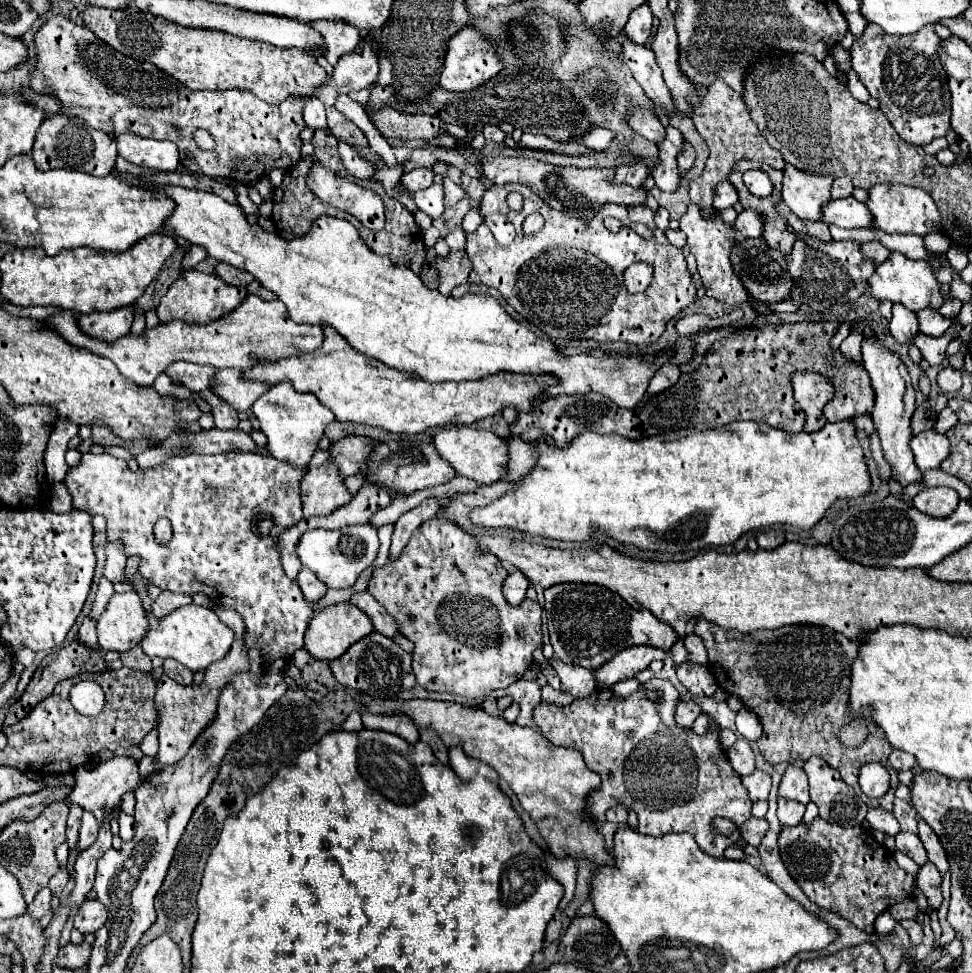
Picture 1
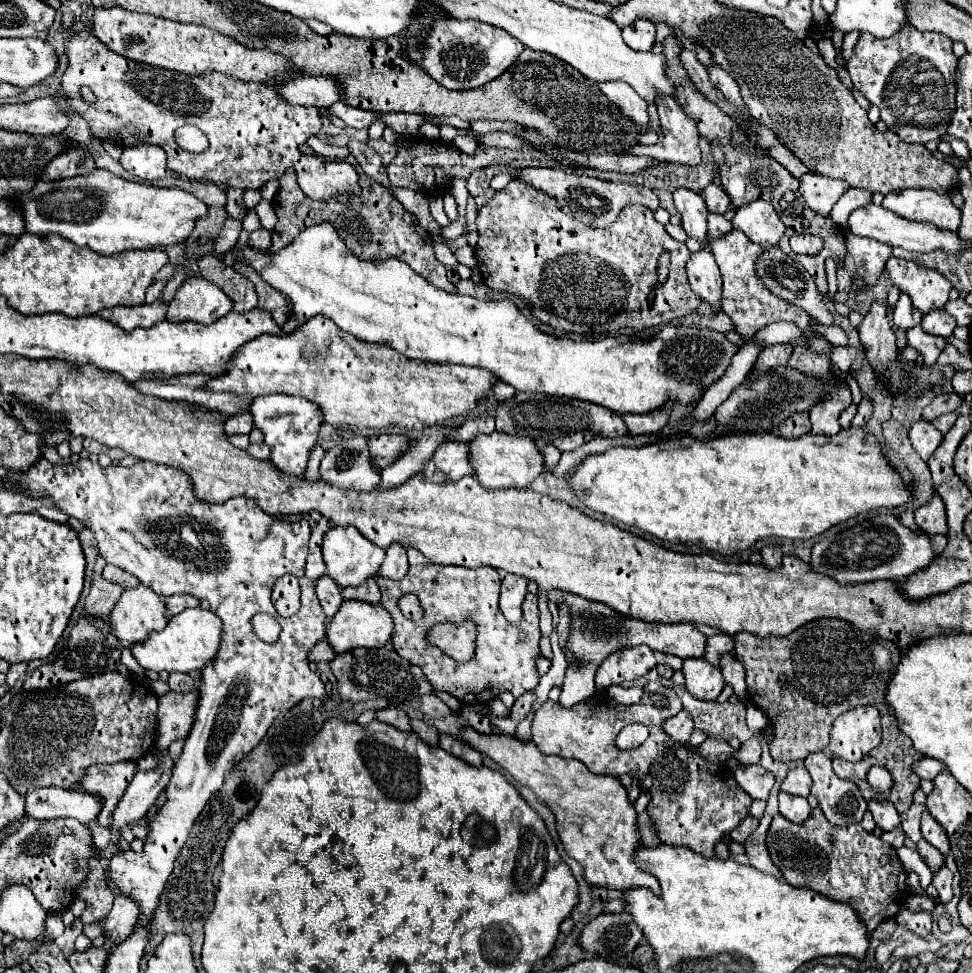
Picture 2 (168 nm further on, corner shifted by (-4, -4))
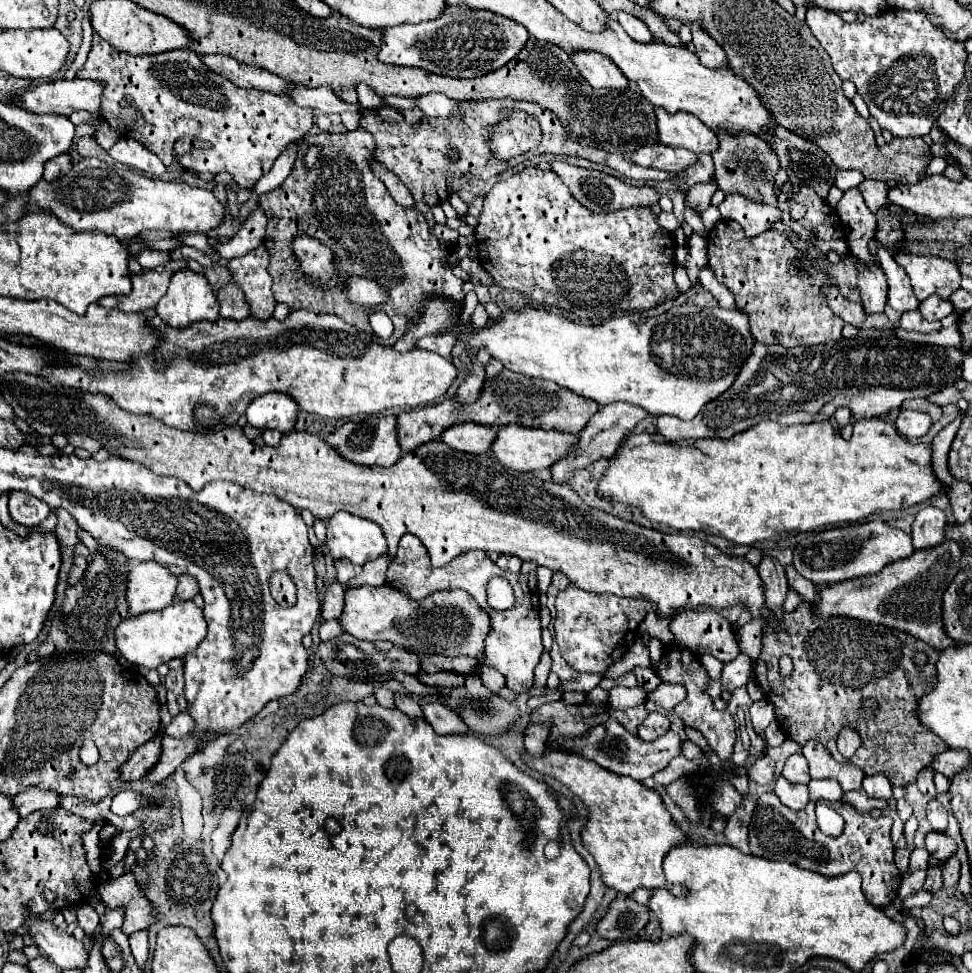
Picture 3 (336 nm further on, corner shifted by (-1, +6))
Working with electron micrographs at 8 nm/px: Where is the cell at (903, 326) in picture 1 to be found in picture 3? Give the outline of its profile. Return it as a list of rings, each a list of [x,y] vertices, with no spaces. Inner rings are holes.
[[[879,248],[877,258],[879,258],[879,264],[887,276],[887,282],[889,282],[889,302],[887,304],[897,312],[917,310],[919,300],[913,294],[911,280],[905,274],[905,270],[895,262],[893,254],[887,248]]]

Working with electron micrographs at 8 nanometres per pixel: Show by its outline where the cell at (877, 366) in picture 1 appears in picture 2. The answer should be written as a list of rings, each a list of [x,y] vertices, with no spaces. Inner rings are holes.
[[[876,302],[870,306],[860,328],[860,342],[866,346],[866,360],[880,374],[892,360],[896,360],[896,336],[888,322],[888,306]]]

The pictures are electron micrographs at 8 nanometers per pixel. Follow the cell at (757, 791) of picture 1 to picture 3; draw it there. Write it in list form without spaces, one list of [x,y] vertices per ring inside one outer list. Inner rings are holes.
[[[767,756],[755,760],[753,766],[747,770],[749,782],[755,782],[755,784],[769,784],[773,780],[773,774],[775,774],[775,762]]]

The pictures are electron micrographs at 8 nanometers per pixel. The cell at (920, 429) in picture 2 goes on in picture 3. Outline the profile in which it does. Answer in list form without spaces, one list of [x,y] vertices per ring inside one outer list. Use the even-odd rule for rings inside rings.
[[[901,410],[897,420],[895,420],[895,426],[897,430],[907,436],[907,438],[921,438],[929,432],[933,420],[929,418],[929,414],[923,414],[923,412],[915,412],[915,410]]]

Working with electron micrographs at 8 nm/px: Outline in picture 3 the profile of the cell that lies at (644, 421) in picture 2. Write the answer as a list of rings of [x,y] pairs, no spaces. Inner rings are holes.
[[[613,402],[609,406],[599,406],[599,412],[589,420],[589,424],[581,430],[579,434],[579,442],[573,446],[573,450],[569,450],[557,464],[551,466],[553,470],[553,482],[561,484],[565,482],[565,478],[569,478],[569,470],[577,470],[581,466],[587,466],[599,458],[611,458],[617,450],[617,446],[621,446],[623,438],[637,426],[637,422],[641,422],[647,416],[647,412],[635,412],[633,404],[627,402]]]

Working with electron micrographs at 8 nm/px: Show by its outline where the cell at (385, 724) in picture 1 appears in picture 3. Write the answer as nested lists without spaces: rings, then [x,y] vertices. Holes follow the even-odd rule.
[[[377,688],[375,690],[375,698],[381,706],[385,708],[395,708],[395,694],[391,690],[385,690],[385,688]]]

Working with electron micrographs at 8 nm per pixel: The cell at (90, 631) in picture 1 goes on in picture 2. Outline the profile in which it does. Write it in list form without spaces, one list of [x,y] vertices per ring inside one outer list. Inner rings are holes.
[[[102,574],[92,576],[92,586],[90,586],[90,594],[84,602],[84,610],[88,614],[96,614],[96,616],[108,616],[112,612],[112,608],[116,606],[120,594],[124,592],[122,586],[108,582]]]

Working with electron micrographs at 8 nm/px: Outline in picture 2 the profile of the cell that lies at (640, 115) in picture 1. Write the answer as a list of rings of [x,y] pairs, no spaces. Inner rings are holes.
[[[600,82],[598,86],[608,96],[608,100],[612,100],[628,118],[632,118],[644,130],[648,128],[646,102],[634,92],[632,86],[624,82]]]

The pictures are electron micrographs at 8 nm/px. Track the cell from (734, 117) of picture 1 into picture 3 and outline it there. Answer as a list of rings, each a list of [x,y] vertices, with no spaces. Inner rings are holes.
[[[697,24],[691,26],[693,32],[693,44],[695,44],[695,54],[699,56],[699,60],[715,70],[723,70],[727,66],[727,58],[725,52],[721,50],[721,46],[717,46],[717,42],[713,42],[713,38],[709,34],[705,34],[705,30],[701,30]]]

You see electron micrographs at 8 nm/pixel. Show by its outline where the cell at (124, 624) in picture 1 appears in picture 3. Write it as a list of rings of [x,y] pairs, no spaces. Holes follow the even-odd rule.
[[[139,562],[127,574],[127,610],[129,616],[163,610],[175,598],[177,578],[153,562]]]

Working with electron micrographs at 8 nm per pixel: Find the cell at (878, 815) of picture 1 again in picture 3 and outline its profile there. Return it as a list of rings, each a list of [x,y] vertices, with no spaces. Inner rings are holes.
[[[875,774],[873,778],[865,776],[863,778],[863,790],[867,792],[869,798],[879,798],[879,800],[885,800],[885,802],[889,802],[893,798],[891,784],[883,774]]]

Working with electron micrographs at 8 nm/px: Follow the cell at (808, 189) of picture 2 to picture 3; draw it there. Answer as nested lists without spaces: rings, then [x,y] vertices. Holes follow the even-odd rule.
[[[839,170],[837,176],[835,176],[835,186],[839,190],[849,190],[849,188],[855,188],[859,186],[859,182],[863,182],[865,178],[857,172],[857,170]]]

